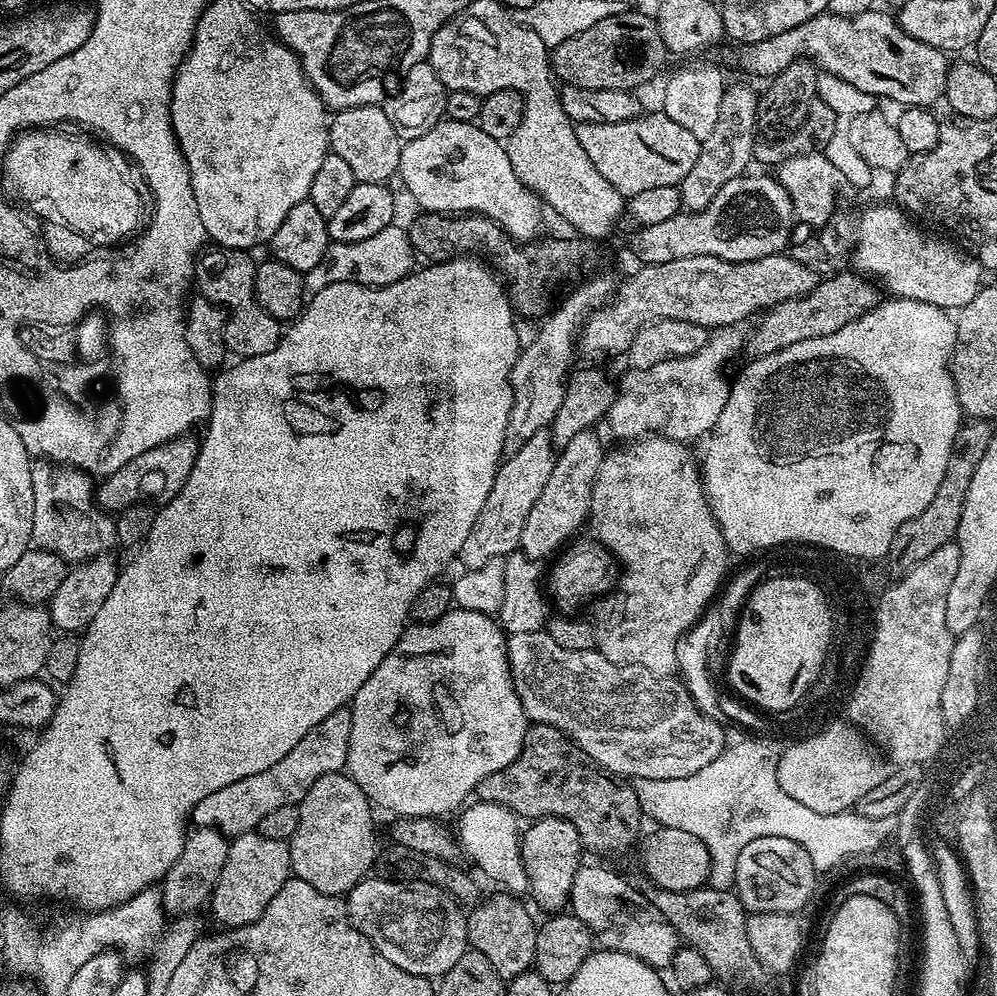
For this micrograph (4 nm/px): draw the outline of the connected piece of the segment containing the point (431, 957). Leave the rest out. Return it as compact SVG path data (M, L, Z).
M372 879L360 880L346 893L352 925L394 966L419 976L444 976L470 948L465 909L438 886L424 881Z

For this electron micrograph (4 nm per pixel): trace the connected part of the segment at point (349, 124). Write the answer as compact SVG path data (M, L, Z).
M371 104L339 109L328 126L328 147L331 155L345 160L362 184L388 184L395 172L402 168L402 141L394 122L388 117L387 107Z

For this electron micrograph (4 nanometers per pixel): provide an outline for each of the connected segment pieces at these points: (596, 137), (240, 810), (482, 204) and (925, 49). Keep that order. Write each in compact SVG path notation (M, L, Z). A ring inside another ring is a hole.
M663 111L651 112L630 122L582 124L576 129L578 142L594 162L594 170L625 198L642 194L642 190L654 190L654 186L679 185L698 159L701 141Z
M347 707L334 710L330 718L322 718L286 758L274 762L270 770L262 770L258 774L250 774L238 782L230 782L230 786L222 786L222 790L214 790L214 794L206 794L198 806L194 806L190 817L196 828L219 829L224 836L235 838L256 830L262 818L282 806L300 805L306 798L310 786L318 782L325 774L344 772L348 763L350 750L350 722L352 713Z
M445 118L430 130L426 130L426 134L418 137L413 148L416 149L409 156L407 153L402 172L403 175L408 175L408 188L416 192L416 200L421 204L419 207L423 211L489 216L517 242L531 242L541 235L540 197L534 192L529 192L514 174L507 147L501 141L490 138L490 134L482 134L476 123L467 124Z
M869 10L857 16L816 16L786 34L762 42L739 45L740 68L752 76L771 78L795 60L811 60L821 73L842 78L873 98L881 96L899 106L932 108L941 103L950 60L945 53L900 29L900 21L887 11ZM892 15L892 16L887 16Z

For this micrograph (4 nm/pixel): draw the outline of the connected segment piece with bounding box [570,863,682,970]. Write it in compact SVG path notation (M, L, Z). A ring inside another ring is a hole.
M585 863L578 870L572 887L570 912L591 930L595 943L601 949L630 954L657 970L671 965L677 948L682 944L674 926L658 914L639 887L627 884L618 873L599 868L596 864Z

